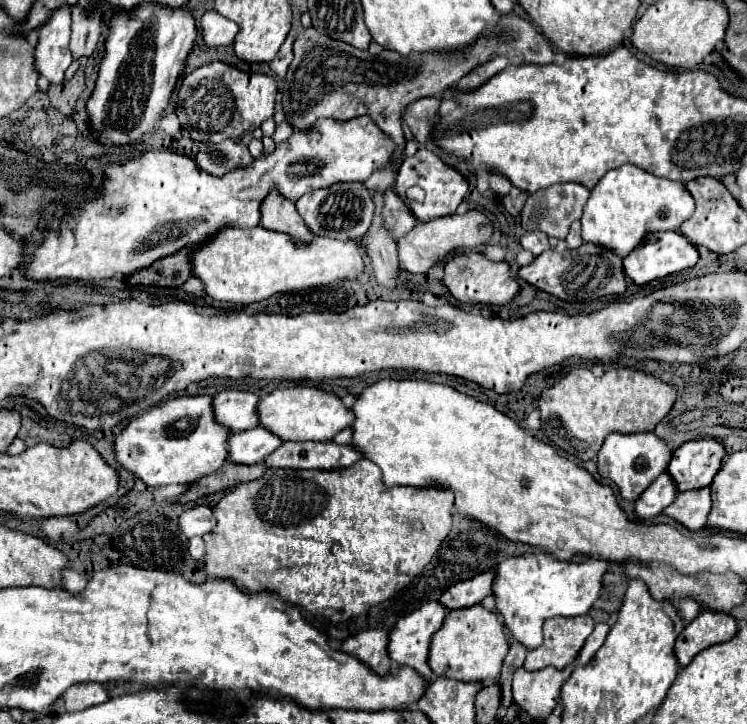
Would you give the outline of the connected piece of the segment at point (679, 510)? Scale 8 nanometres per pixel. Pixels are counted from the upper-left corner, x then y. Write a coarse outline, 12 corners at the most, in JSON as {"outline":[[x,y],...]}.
{"outline":[[710,486],[680,492],[666,516],[696,532],[710,512]]}

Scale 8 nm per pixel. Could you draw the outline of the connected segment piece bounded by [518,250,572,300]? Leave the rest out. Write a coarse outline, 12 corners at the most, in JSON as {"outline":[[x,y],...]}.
{"outline":[[556,250],[536,256],[518,276],[564,300],[570,258]]}

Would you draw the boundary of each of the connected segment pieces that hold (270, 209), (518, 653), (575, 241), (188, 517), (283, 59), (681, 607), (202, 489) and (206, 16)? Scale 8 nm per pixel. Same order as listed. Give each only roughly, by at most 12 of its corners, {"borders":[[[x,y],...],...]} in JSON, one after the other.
{"borders":[[[272,192],[262,204],[264,228],[296,242],[312,232],[292,200]],[[512,642],[500,672],[502,708],[512,704],[512,674],[524,664],[526,648]],[[572,222],[566,236],[566,246],[578,248],[580,238],[580,222]],[[194,506],[180,516],[186,536],[204,536],[216,526],[210,506]],[[288,36],[270,62],[270,70],[278,80],[284,78],[292,62],[292,42]],[[690,598],[678,602],[678,616],[684,624],[696,618],[700,604]],[[224,464],[194,482],[174,502],[188,504],[198,496],[254,482],[264,464]],[[208,10],[200,18],[206,46],[234,42],[238,26]]]}

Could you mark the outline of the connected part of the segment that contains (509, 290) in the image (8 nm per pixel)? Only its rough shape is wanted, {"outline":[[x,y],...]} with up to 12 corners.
{"outline":[[452,256],[442,284],[464,304],[504,306],[520,290],[506,262]]}

